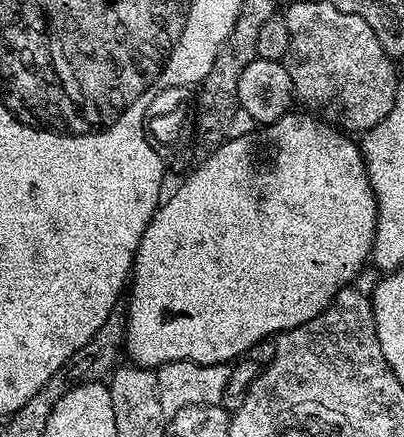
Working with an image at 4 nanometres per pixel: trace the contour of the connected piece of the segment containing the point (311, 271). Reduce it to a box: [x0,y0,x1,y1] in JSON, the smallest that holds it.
[124,113,378,369]

